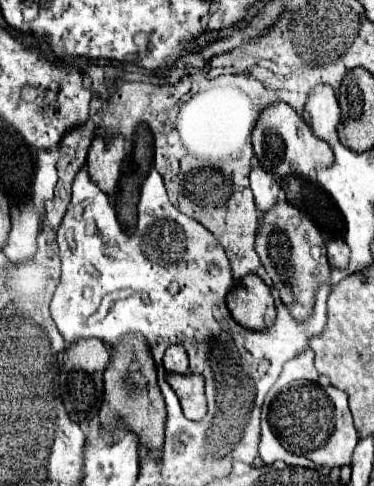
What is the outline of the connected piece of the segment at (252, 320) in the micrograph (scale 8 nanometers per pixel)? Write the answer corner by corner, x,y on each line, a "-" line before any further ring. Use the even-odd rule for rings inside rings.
247,274
227,294
231,316
247,328
267,328
275,320
275,302
269,286
257,276

